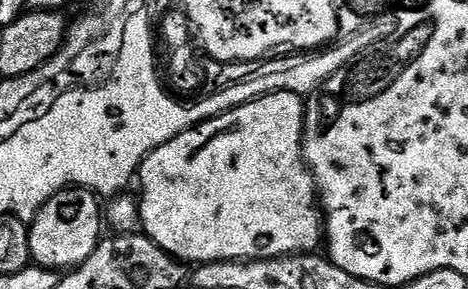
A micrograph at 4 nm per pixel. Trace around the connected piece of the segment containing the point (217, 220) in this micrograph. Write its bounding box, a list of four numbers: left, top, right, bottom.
[138,92,322,265]

